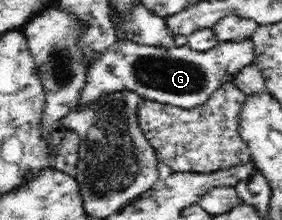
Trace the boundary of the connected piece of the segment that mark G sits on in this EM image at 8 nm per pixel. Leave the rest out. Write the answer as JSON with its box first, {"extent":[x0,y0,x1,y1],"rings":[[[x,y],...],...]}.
{"extent":[77,38,251,111],"rings":[[[117,38],[90,62],[85,86],[77,96],[77,108],[83,111],[85,107],[91,107],[101,96],[127,89],[163,104],[192,109],[205,104],[217,88],[227,80],[233,80],[243,67],[251,65],[251,60],[251,40],[243,43],[219,42],[217,46],[199,52],[188,44],[163,48],[160,45],[139,44]]]}

